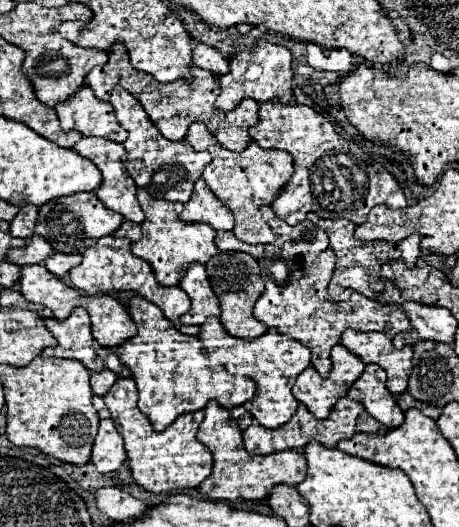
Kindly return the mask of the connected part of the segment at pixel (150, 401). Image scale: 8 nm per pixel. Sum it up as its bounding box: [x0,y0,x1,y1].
[116,297,256,431]

